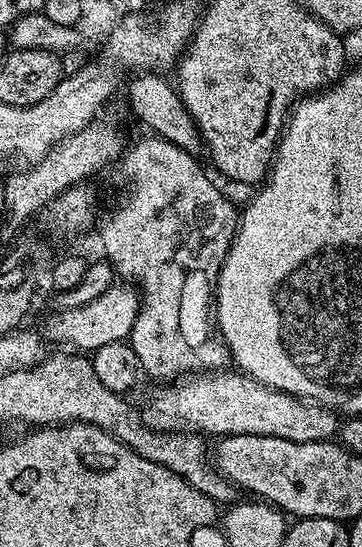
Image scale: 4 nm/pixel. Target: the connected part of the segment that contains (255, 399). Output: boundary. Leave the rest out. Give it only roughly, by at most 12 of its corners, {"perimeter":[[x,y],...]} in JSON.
{"perimeter":[[240,371],[157,387],[149,424],[327,441],[334,410]]}

